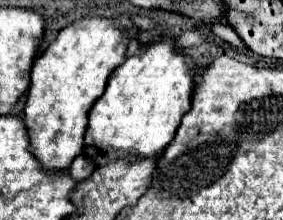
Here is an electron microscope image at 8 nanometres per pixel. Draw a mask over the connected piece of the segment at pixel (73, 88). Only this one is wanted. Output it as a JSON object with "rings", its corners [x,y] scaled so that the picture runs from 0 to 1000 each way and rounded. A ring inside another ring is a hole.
{"rings":[[[297,77],[219,132],[198,186],[120,277],[85,568],[99,586],[106,686],[163,777],[233,777],[261,714],[290,695],[311,505],[367,423],[396,323],[438,286],[452,186],[452,150],[403,123],[396,86]]]}

